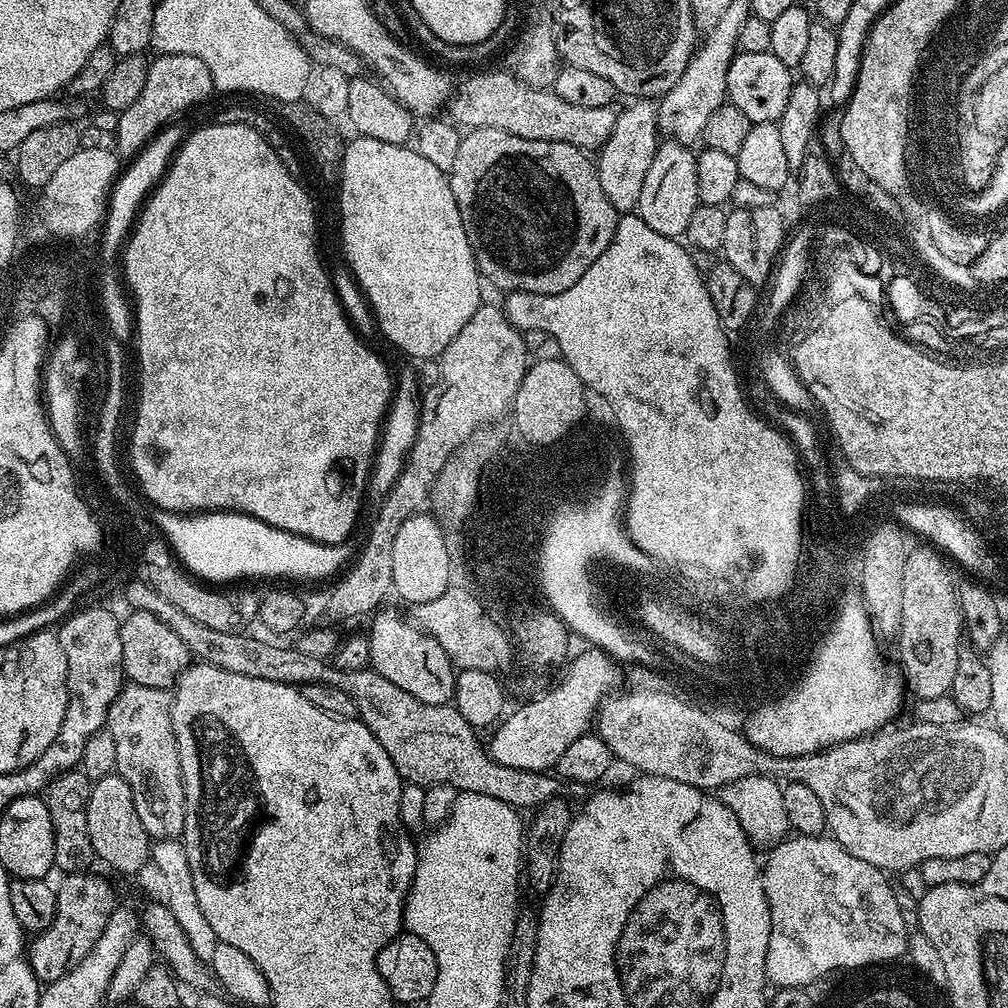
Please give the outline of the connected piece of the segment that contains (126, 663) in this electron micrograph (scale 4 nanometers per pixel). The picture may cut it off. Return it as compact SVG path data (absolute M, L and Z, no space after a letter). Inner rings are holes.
M133 609L121 621L122 662L125 677L136 685L150 686L151 689L169 689L189 667L192 655L180 636L149 611Z

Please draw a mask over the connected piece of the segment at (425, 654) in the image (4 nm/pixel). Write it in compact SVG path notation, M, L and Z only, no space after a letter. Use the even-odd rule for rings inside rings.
M380 610L375 613L376 625L368 636L372 671L382 674L382 678L390 678L394 686L402 686L406 694L414 694L418 702L449 703L456 689L457 669L453 667L450 658L446 656L436 638L414 627L403 615L394 616L384 611Z

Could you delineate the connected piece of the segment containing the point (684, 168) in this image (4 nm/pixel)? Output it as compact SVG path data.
M663 141L656 150L642 184L642 192L636 207L637 215L640 215L652 230L663 236L681 237L689 225L690 215L699 204L696 156L690 151L692 150L689 147L676 141Z

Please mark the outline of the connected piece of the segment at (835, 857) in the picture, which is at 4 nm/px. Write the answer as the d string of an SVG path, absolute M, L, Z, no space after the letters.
M824 834L785 838L767 856L762 875L772 923L768 971L775 980L802 984L838 964L860 965L896 955L896 944L888 946L890 940L884 940L884 890L889 877L875 864L854 858Z

